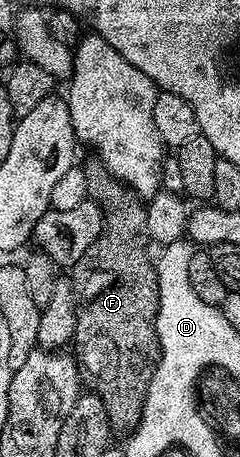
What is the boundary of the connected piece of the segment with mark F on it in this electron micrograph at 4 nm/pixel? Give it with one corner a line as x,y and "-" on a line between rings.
91,159
82,168
87,180
88,198
103,208
103,233
73,267
73,280
79,298
73,356
79,365
82,384
99,396
101,403
105,403
112,430
116,434
127,435
141,419
149,383
155,374
155,364
161,352
155,330
159,314
159,288
155,262
152,254
147,254
147,206
144,198
137,196
120,178
114,177
102,161

